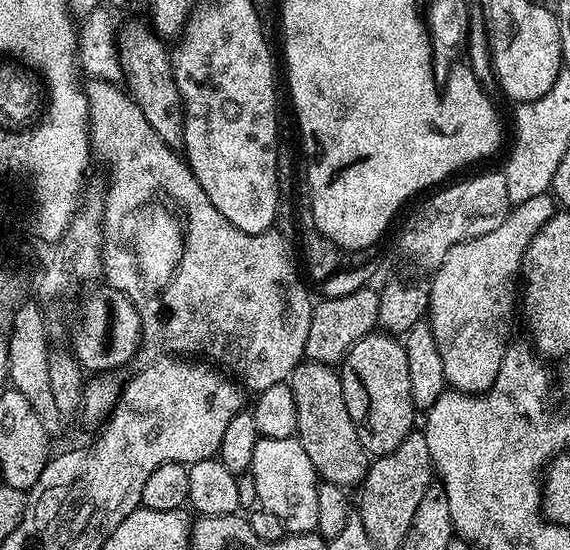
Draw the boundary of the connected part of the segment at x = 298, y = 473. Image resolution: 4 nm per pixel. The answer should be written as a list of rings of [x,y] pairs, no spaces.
[[[257,437],[254,460],[250,467],[252,486],[259,505],[282,520],[288,534],[313,533],[318,524],[318,475],[310,456],[295,438]]]

